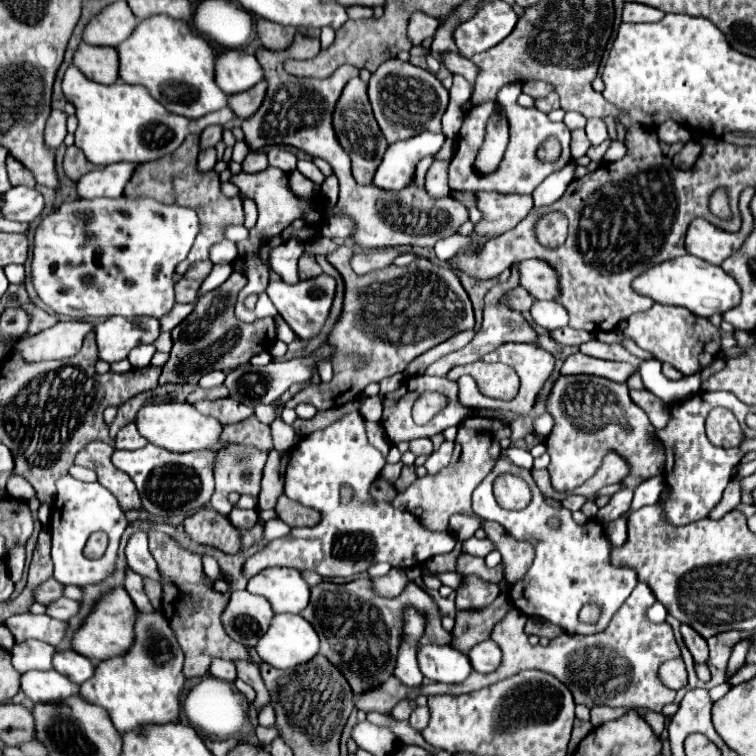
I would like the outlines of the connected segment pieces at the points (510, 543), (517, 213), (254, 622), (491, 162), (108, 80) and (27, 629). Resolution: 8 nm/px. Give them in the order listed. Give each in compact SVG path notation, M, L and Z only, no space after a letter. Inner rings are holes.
M484 522L484 530L488 532L488 540L492 540L502 554L506 582L514 584L532 566L532 546L528 546L526 542L512 540L496 522Z
M476 192L476 206L482 212L482 220L474 226L472 244L466 250L480 248L492 240L492 236L500 236L512 230L534 206L532 196L520 194L498 194L498 192Z
M236 590L222 612L222 626L232 640L244 646L256 646L268 630L272 616L274 612L266 598L248 590Z
M496 106L496 112L490 116L486 124L486 138L480 148L474 168L478 174L492 174L508 146L508 118L502 106Z
M80 42L72 64L88 78L100 84L114 84L118 80L118 52L116 48L92 48Z
M24 612L24 614L16 614L16 616L10 616L4 626L8 630L12 630L12 636L16 642L24 642L24 640L42 640L46 644L52 644L56 646L62 638L64 638L64 632L66 632L66 622L62 620L56 620L56 618L50 618L46 614L30 614L30 612Z

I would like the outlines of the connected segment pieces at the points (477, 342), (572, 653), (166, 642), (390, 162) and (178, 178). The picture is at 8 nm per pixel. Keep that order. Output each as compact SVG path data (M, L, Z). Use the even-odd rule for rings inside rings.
M498 302L496 306L486 306L484 308L484 322L482 322L482 328L476 332L476 336L472 338L470 344L466 344L464 348L436 360L434 364L430 364L426 368L426 374L428 376L446 376L456 364L470 364L470 362L476 362L480 360L484 354L492 352L496 346L500 344L506 344L506 342L530 342L534 344L536 342L536 332L532 330L532 326L522 318L520 312L512 312L508 306L504 306L502 302Z
M638 584L630 598L620 606L620 610L614 614L614 620L610 620L608 628L600 634L592 636L580 636L580 634L560 634L554 640L550 640L550 646L530 646L528 636L524 632L526 616L512 608L500 624L492 630L492 640L498 644L502 652L500 668L492 674L472 674L462 684L430 684L420 688L406 688L400 684L400 680L392 678L380 684L380 688L374 688L372 692L364 692L364 696L356 698L356 708L364 712L390 712L402 698L410 696L416 698L416 694L424 692L430 694L466 694L472 690L480 690L484 686L490 686L498 680L504 680L508 676L514 676L520 670L536 668L542 672L548 672L556 676L562 684L568 686L568 690L574 696L576 704L584 704L588 708L594 706L610 706L610 708L648 708L648 710L662 710L666 704L674 702L676 692L666 688L658 678L658 668L662 662L670 658L678 658L680 650L674 640L670 624L654 624L646 618L646 610L656 602L652 592L646 584Z
M136 610L134 646L124 656L102 660L96 664L92 680L80 686L80 696L108 710L118 732L132 730L142 724L166 724L178 718L178 696L184 686L182 674L184 654L162 612Z
M422 132L416 136L410 136L408 140L400 140L396 144L390 144L380 168L376 170L372 184L386 188L386 190L398 190L404 188L414 170L416 164L428 156L428 154L436 154L442 144L444 144L444 134L434 134L434 132Z
M188 136L188 140L184 140L184 144L180 148L176 148L176 152L160 158L160 160L152 160L152 162L144 162L144 166L136 166L136 172L132 174L132 180L126 184L124 194L126 196L150 196L158 202L164 204L178 204L178 206L186 206L196 210L198 220L200 220L200 232L196 234L194 246L186 258L186 262L176 266L178 274L184 274L186 266L198 260L208 260L208 250L212 244L220 242L224 236L224 228L228 224L242 224L244 222L244 212L242 212L242 198L228 198L220 192L220 178L214 170L210 172L198 172L196 160L198 160L198 152L200 152L200 136Z

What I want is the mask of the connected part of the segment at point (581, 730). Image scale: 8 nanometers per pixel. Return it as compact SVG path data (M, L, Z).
M576 720L574 722L574 730L572 730L572 740L570 740L570 746L568 746L568 752L572 754L576 748L578 748L578 744L580 744L580 740L588 734L592 730L592 724L590 722L582 722L582 720Z

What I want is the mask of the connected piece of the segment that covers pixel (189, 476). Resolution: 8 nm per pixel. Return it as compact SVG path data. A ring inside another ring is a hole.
M148 444L140 450L114 450L112 464L132 478L142 506L154 516L188 516L208 504L214 492L214 454L210 450L174 454Z

